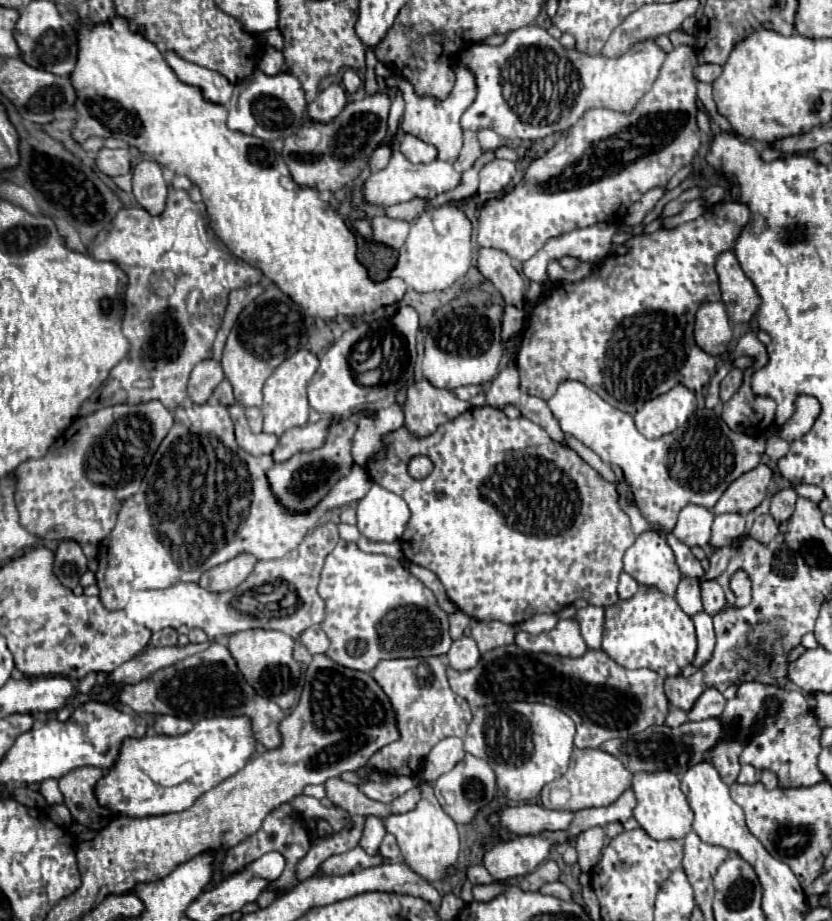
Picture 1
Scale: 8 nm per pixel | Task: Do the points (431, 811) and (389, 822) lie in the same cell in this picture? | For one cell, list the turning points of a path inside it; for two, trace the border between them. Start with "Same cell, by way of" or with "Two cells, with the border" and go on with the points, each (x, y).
Same cell, by way of (411, 827), (404, 825)

